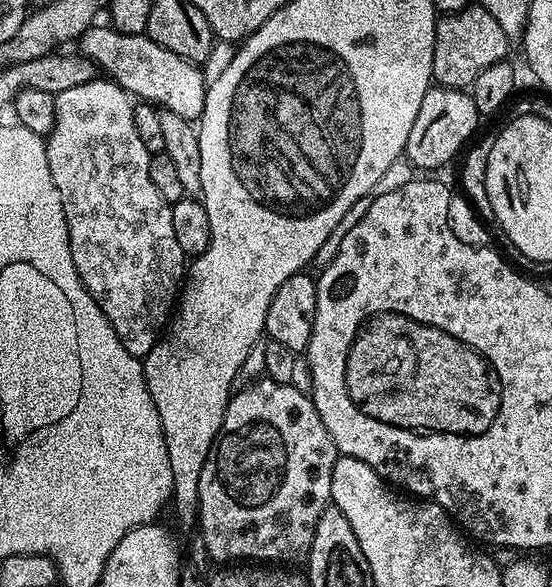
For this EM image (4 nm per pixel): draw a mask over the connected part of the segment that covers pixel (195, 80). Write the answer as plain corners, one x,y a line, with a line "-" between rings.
92,25
81,35
80,51
98,66
99,72
109,76
131,97
137,97
158,109
171,111
191,121
201,119
208,84
199,64
170,52
147,34
129,35
115,31
110,25
98,26

